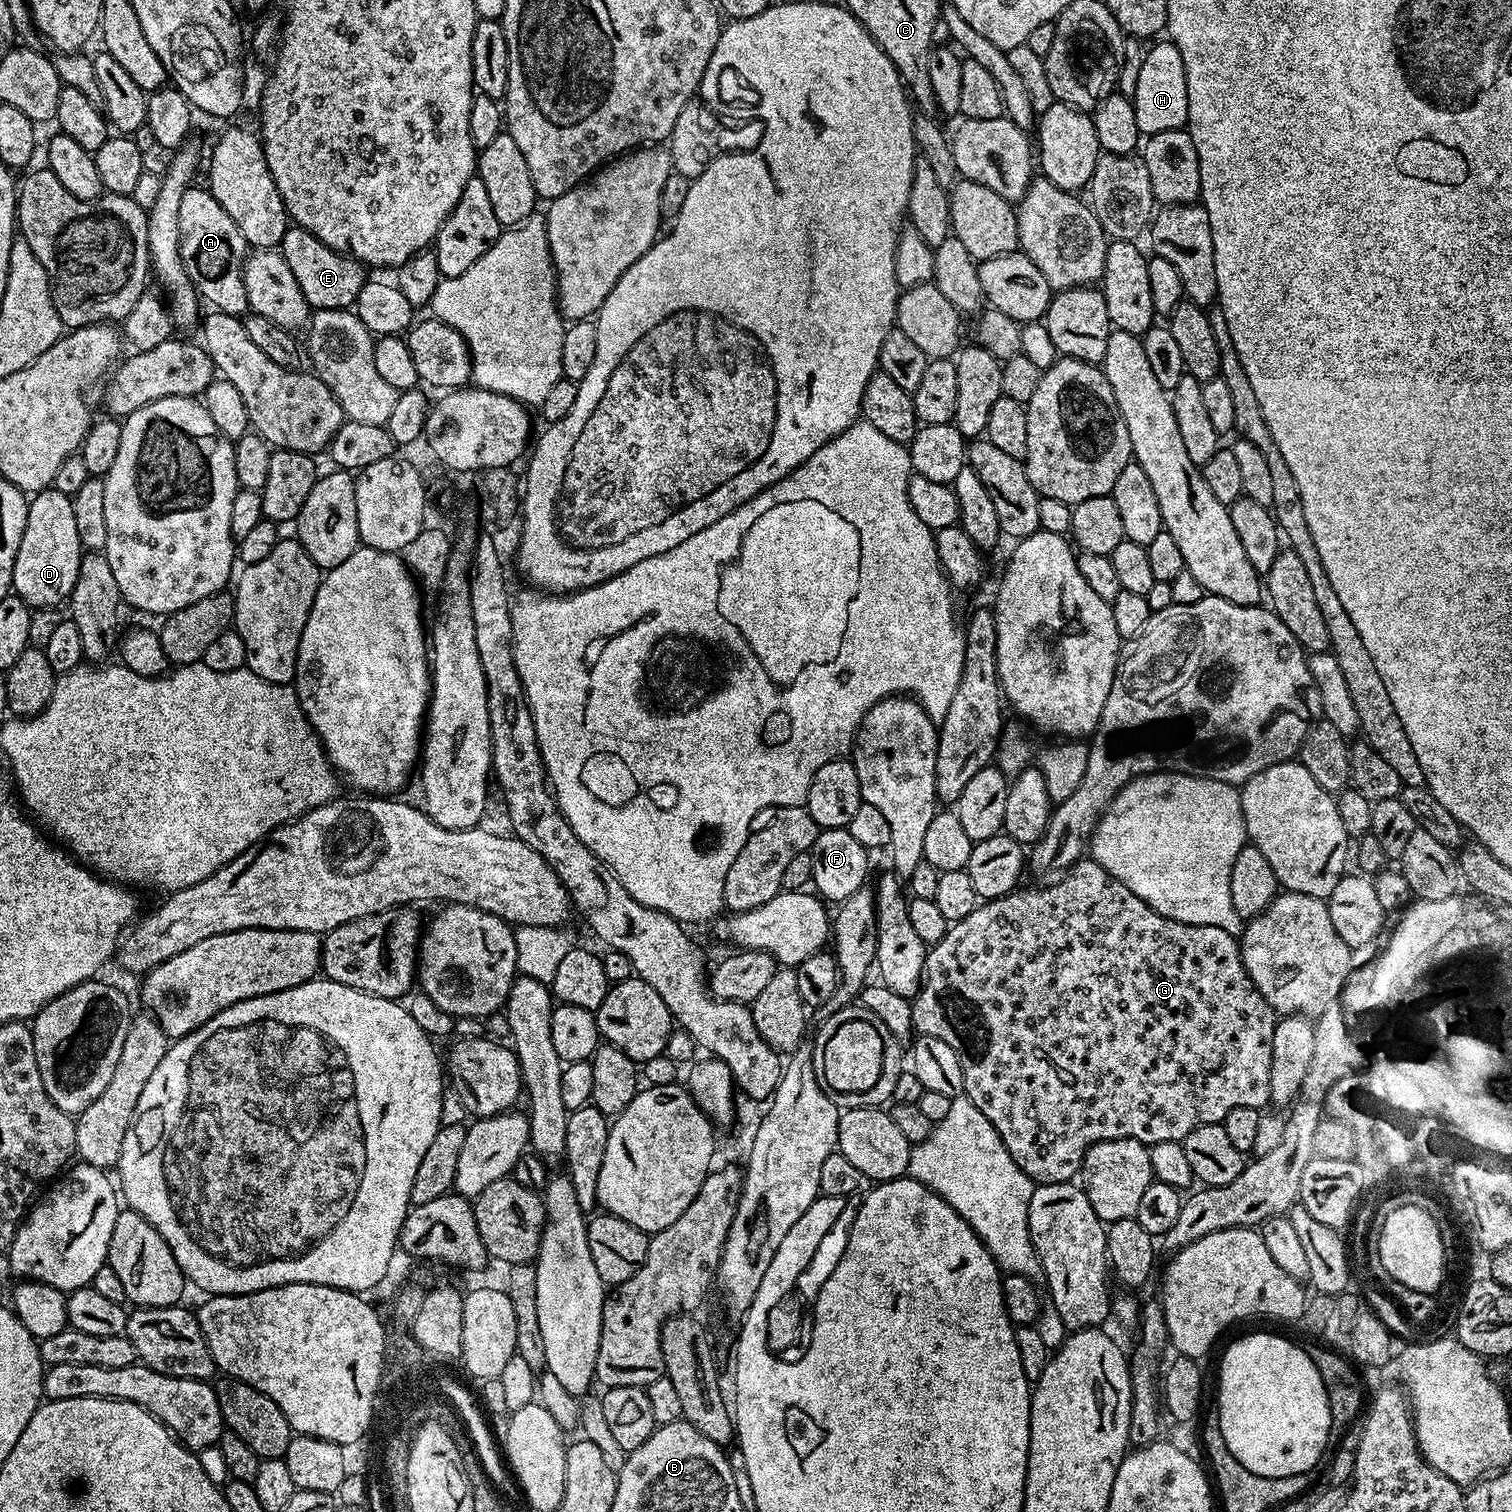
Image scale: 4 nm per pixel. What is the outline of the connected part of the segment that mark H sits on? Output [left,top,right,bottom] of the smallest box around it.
[1130,42,1190,137]

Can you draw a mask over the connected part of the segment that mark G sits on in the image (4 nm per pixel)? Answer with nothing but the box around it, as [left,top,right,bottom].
[910,858,1278,1184]

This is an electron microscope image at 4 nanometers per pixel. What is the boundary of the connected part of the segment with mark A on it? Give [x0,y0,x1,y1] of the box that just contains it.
[178,187,249,316]

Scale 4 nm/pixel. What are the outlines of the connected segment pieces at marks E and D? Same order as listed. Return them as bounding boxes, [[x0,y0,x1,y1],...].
[[278,226,366,309],[11,487,81,609]]

